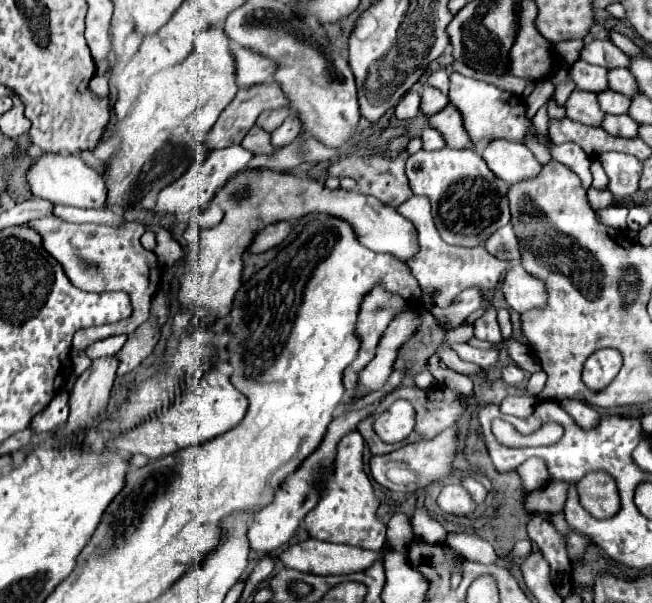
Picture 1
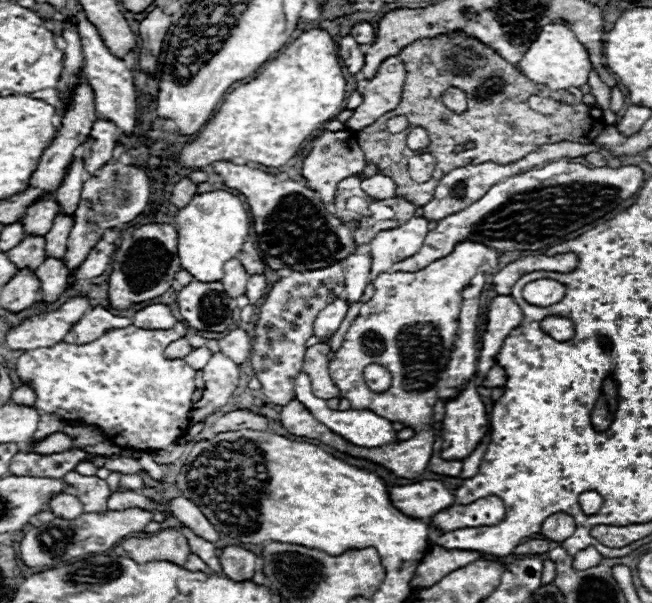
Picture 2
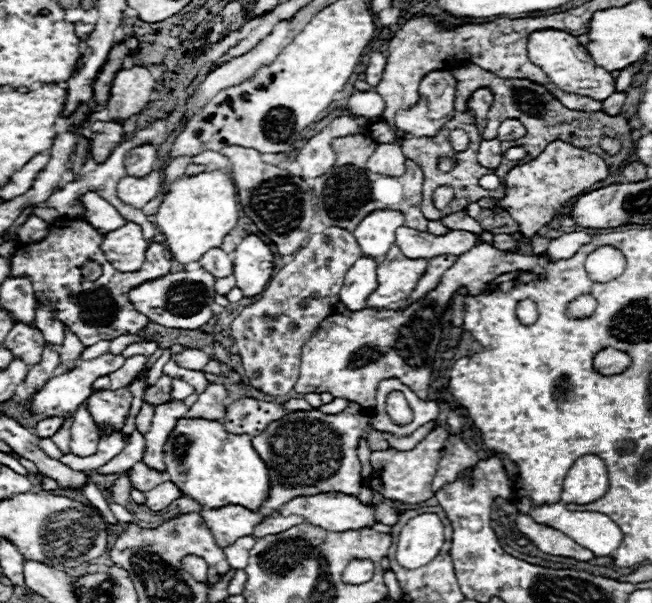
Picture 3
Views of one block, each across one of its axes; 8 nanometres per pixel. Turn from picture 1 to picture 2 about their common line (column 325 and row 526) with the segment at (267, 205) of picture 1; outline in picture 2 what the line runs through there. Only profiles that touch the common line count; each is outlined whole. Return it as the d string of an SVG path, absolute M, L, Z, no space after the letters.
M174 498L168 502L168 512L172 512L172 516L188 526L196 536L208 540L208 542L216 542L218 540L218 532L216 528L208 522L208 518L200 512L200 508L196 508L196 504L192 504L188 498Z

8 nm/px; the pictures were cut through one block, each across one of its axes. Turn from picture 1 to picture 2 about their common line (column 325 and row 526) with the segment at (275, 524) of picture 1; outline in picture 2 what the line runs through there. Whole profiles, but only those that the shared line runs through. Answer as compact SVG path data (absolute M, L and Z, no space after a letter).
M486 496L472 504L454 504L430 518L438 530L458 530L468 526L496 526L504 520L506 508L498 496Z

